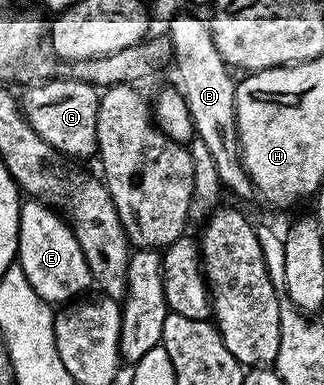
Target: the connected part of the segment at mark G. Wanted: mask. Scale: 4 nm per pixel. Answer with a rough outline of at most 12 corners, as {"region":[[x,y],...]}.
{"region":[[70,78],[20,93],[62,157],[97,156],[98,89]]}

